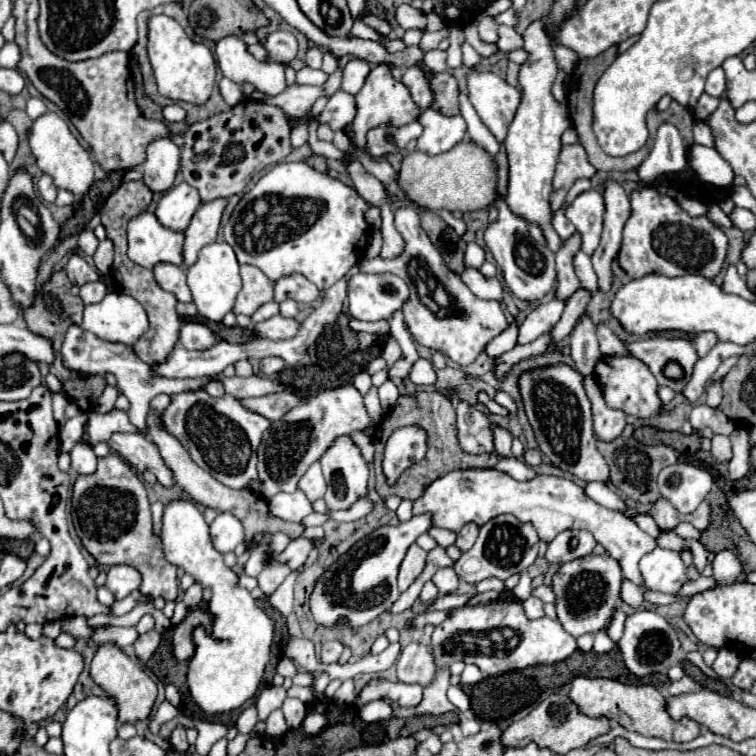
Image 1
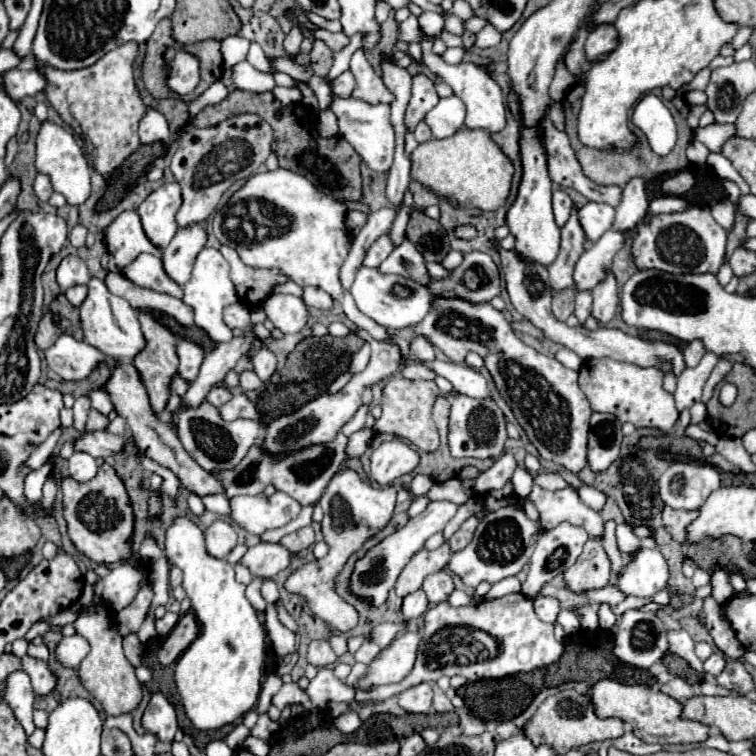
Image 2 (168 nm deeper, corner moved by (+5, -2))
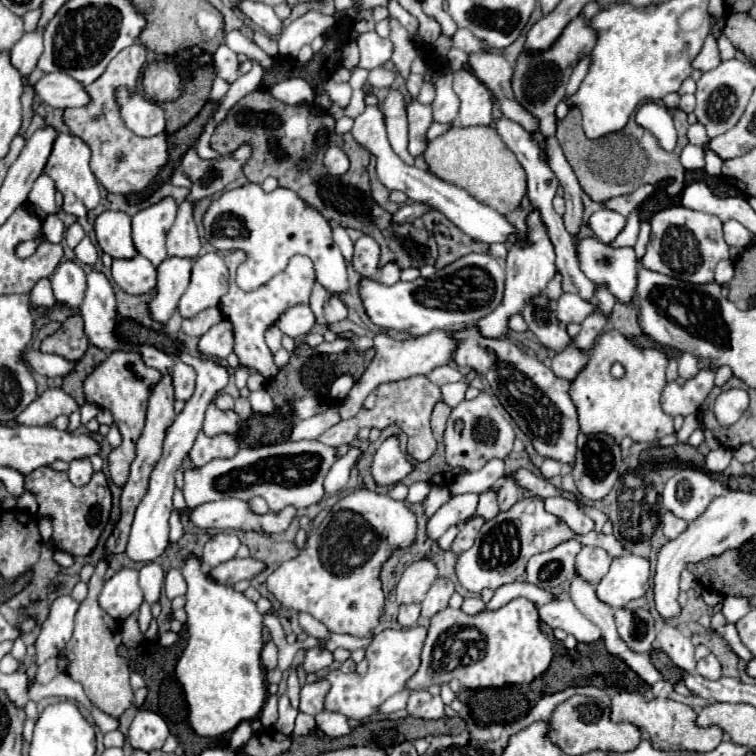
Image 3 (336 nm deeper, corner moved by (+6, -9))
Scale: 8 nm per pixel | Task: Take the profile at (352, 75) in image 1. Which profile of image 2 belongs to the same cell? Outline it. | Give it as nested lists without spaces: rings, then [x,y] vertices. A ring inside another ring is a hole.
[[[344,71],[340,77],[334,79],[334,83],[330,87],[340,97],[350,97],[352,91],[354,91],[354,87],[356,87],[356,79],[354,79],[354,75],[350,71]]]

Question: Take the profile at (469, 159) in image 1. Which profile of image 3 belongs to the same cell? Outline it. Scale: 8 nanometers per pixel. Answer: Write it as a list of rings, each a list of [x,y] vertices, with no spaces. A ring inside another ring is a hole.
[[[451,126],[445,134],[429,142],[423,156],[435,176],[467,190],[473,198],[501,214],[513,212],[527,194],[525,170],[493,126]]]

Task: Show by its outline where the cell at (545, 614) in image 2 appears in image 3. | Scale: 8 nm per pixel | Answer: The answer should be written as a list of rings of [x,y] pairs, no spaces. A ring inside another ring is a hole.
[[[559,599],[557,602],[543,604],[539,616],[551,628],[561,628],[567,634],[575,636],[577,642],[595,642],[601,638],[601,630],[591,624],[579,610],[575,614],[575,605],[570,599]]]

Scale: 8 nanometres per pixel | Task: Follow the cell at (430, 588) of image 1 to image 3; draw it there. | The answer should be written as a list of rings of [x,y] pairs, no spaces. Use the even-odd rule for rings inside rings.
[[[409,604],[409,606],[401,606],[399,608],[399,624],[403,628],[409,628],[409,626],[415,626],[417,620],[419,620],[419,610],[421,606],[419,604]]]

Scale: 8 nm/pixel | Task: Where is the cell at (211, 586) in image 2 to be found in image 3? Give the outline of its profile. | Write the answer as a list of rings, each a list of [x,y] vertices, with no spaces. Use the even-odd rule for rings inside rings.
[[[187,556],[185,566],[181,568],[187,580],[187,632],[189,642],[183,650],[183,656],[177,662],[175,674],[177,680],[183,684],[185,700],[189,704],[189,724],[199,736],[221,736],[231,732],[239,722],[253,720],[259,716],[265,698],[267,698],[267,684],[265,684],[265,668],[261,664],[261,650],[263,650],[263,614],[257,612],[255,602],[245,598],[243,592],[237,592],[229,586],[217,584],[209,580],[209,576],[201,570],[201,562],[195,556]]]

